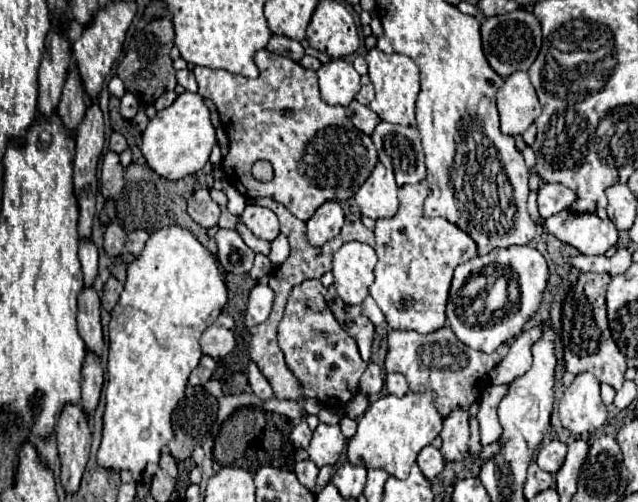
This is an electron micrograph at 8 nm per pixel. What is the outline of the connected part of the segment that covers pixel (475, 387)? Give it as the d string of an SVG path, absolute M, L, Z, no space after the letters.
M444 325L442 329L420 335L414 331L390 331L388 333L388 355L384 361L386 373L402 373L408 379L410 391L432 391L436 393L436 409L442 417L448 417L452 409L470 409L480 399L482 391L490 385L488 373L506 357L508 343L492 355L474 351L456 339L454 331Z

